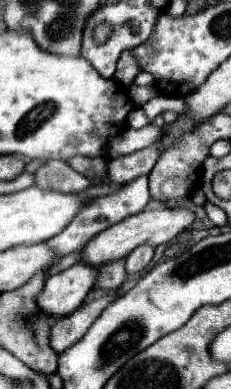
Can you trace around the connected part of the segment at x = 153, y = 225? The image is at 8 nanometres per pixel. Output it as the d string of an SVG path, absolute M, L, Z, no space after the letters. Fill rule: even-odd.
M174 207L174 209L160 209L160 211L142 211L138 215L132 215L120 223L116 223L116 227L110 227L108 231L102 231L100 235L96 235L96 239L92 239L84 249L84 263L88 265L106 265L110 261L128 257L130 251L134 251L138 245L144 243L152 243L152 245L162 245L172 241L174 237L178 237L180 233L184 233L186 229L190 229L190 225L194 223L196 215L190 209L184 207Z

